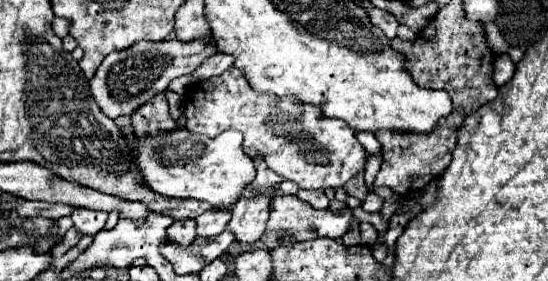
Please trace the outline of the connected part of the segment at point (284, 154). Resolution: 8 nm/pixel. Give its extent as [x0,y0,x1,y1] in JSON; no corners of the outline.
[183,67,365,189]

